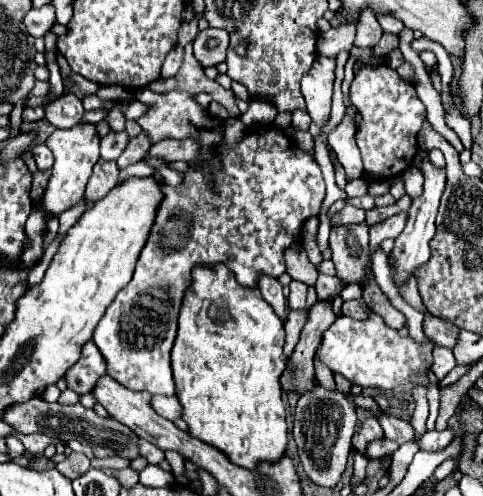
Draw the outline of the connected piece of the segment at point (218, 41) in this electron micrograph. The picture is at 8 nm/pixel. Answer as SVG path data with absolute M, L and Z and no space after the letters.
M204 29L194 39L194 57L204 65L218 65L226 59L230 35L226 29Z

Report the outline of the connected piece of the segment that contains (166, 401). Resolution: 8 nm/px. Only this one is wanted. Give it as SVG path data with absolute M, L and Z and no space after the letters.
M156 395L152 399L152 407L156 407L158 415L162 415L164 419L172 419L172 421L182 417L182 411L184 411L176 397L160 397L160 395Z

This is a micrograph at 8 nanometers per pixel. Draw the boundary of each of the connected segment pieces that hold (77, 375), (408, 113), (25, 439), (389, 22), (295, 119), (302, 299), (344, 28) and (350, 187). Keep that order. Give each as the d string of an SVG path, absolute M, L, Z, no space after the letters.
M88 341L82 347L82 355L80 361L76 365L72 365L66 373L66 381L68 381L68 389L76 391L78 395L90 393L92 387L96 385L96 381L106 373L104 367L104 357L100 355L98 347Z
M388 65L360 67L352 81L350 95L354 95L354 105L362 113L362 125L356 131L356 141L362 153L364 169L378 179L396 177L412 165L416 155L416 135L426 117L424 103L418 99L416 89Z
M14 431L12 437L16 437L24 445L28 455L42 453L48 443L60 443L60 439L56 439L56 437L48 437L48 435L20 435L18 431Z
M382 15L382 17L378 17L378 23L382 25L382 29L384 29L384 33L394 33L394 35L398 35L402 29L404 29L404 23L400 23L396 17L392 17L392 15Z
M294 111L292 113L292 127L300 129L300 131L308 131L310 129L310 115L306 111Z
M302 281L290 283L290 295L288 295L288 309L290 311L302 311L306 307L306 289L308 289L308 285Z
M358 19L354 23L344 21L344 23L340 23L338 29L330 29L326 33L320 33L318 55L336 59L340 51L350 51L354 47L354 39L356 39L356 25L358 25Z
M358 178L348 182L344 191L350 198L361 197L368 193L368 186L362 178Z

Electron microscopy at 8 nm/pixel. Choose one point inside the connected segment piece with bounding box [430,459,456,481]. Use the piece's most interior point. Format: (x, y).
(447, 467)

